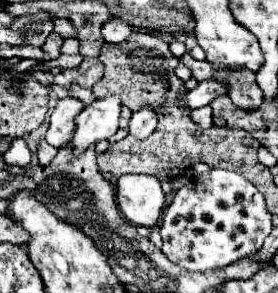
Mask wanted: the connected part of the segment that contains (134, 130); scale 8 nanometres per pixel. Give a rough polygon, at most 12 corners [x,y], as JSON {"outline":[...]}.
{"outline":[[153,108],[133,112],[129,134],[147,138],[157,126]]}

